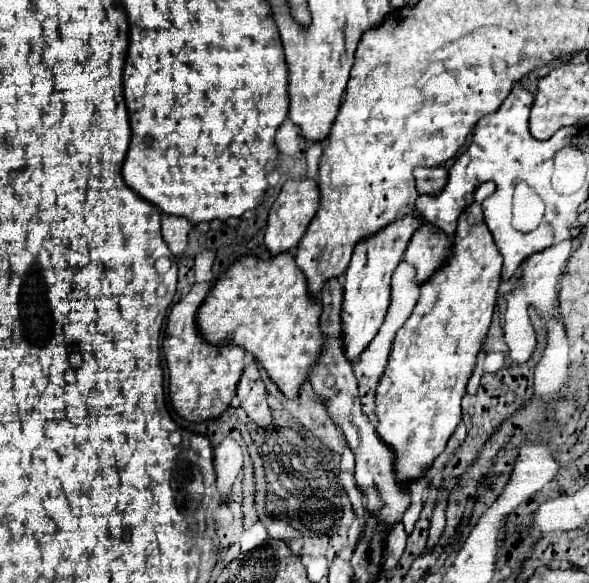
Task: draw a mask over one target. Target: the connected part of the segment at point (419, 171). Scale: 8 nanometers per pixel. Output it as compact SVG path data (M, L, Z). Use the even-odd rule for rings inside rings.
M416 167L414 177L416 177L418 195L438 195L446 185L448 171L444 167L434 167L434 169Z

